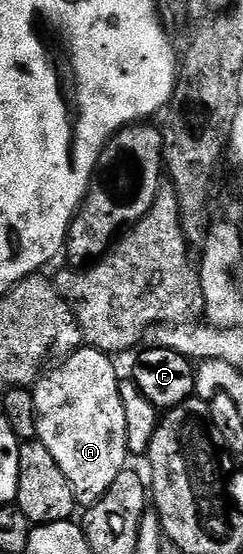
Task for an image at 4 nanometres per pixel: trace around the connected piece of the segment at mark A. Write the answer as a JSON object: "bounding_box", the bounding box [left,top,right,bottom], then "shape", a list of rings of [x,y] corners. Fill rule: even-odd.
{"bounding_box":[32,348,130,508],"shape":[[[79,348],[50,368],[55,370],[47,369],[32,387],[38,425],[37,441],[48,448],[48,452],[52,452],[52,460],[60,464],[60,472],[64,472],[72,488],[75,503],[82,508],[95,506],[106,495],[116,476],[122,474],[122,461],[130,454],[128,419],[124,417],[124,400],[120,400],[120,377],[114,362],[111,355],[100,350]]]}

